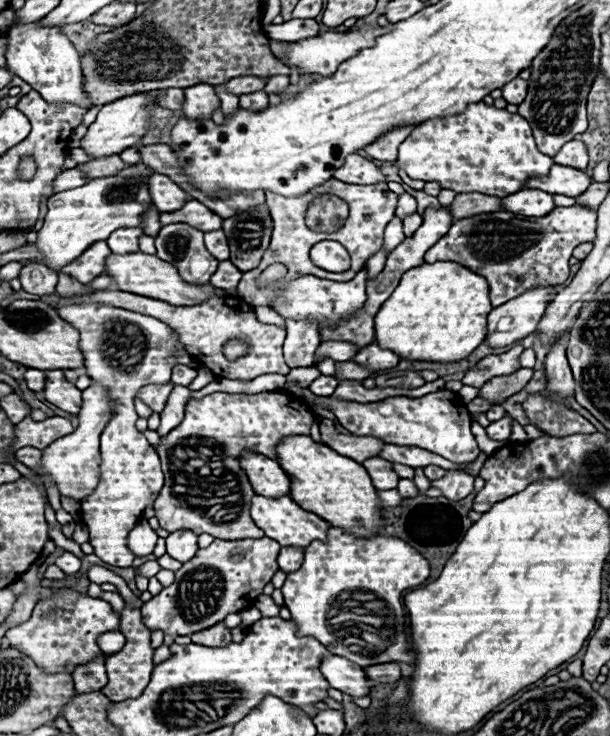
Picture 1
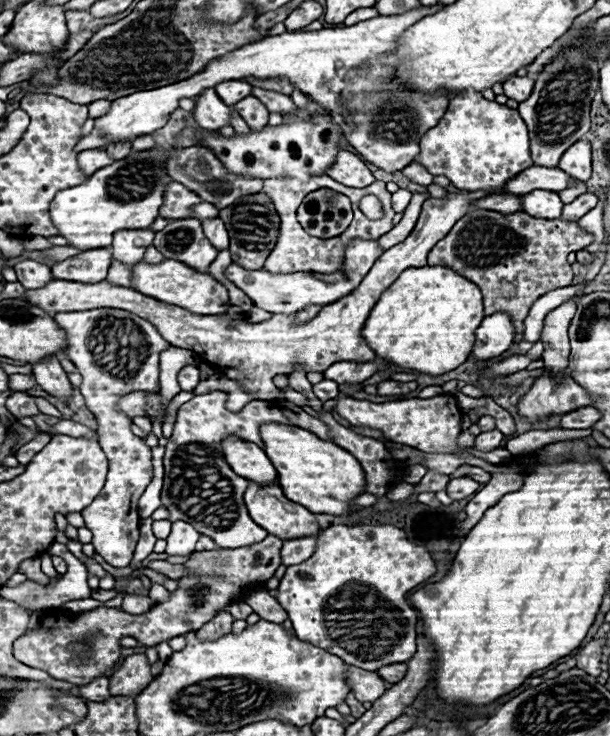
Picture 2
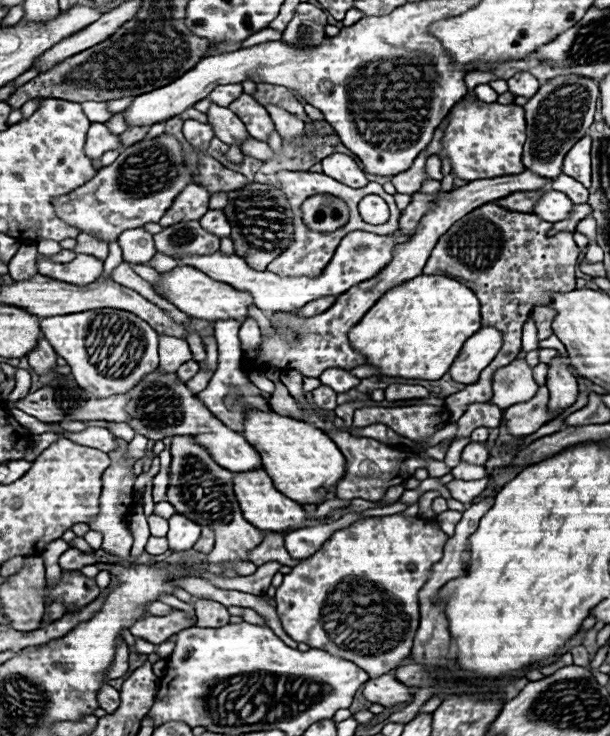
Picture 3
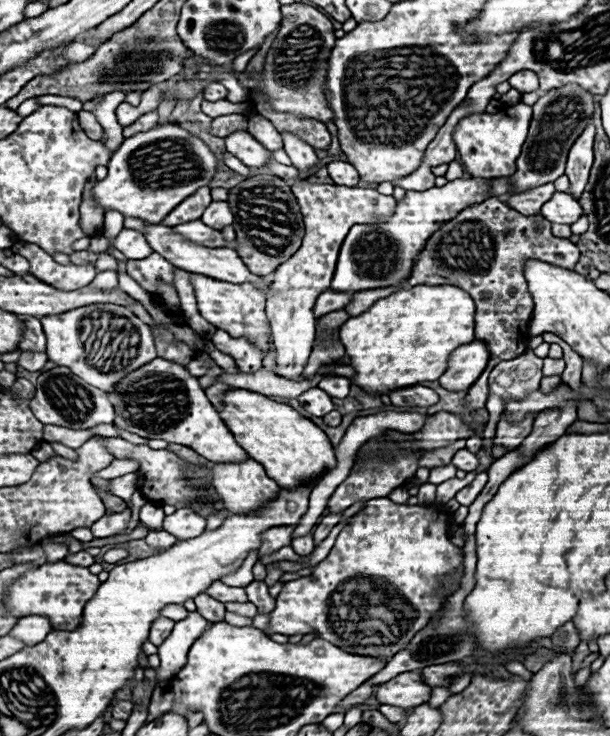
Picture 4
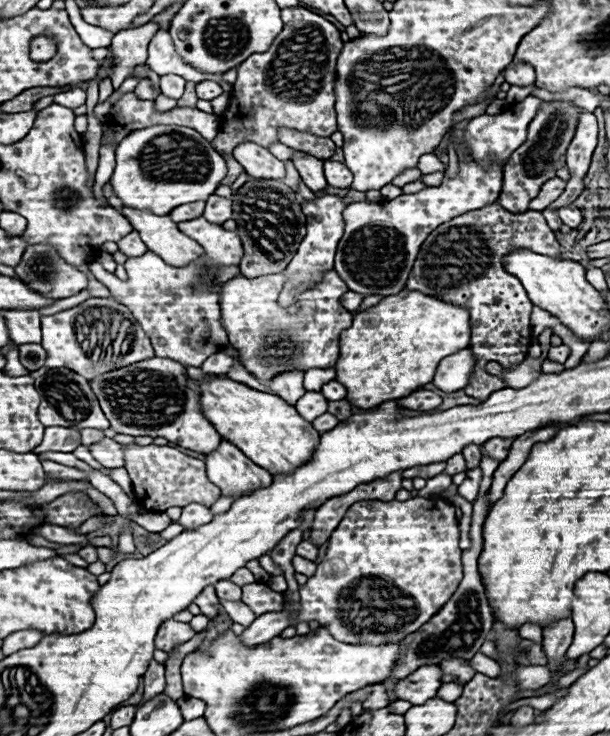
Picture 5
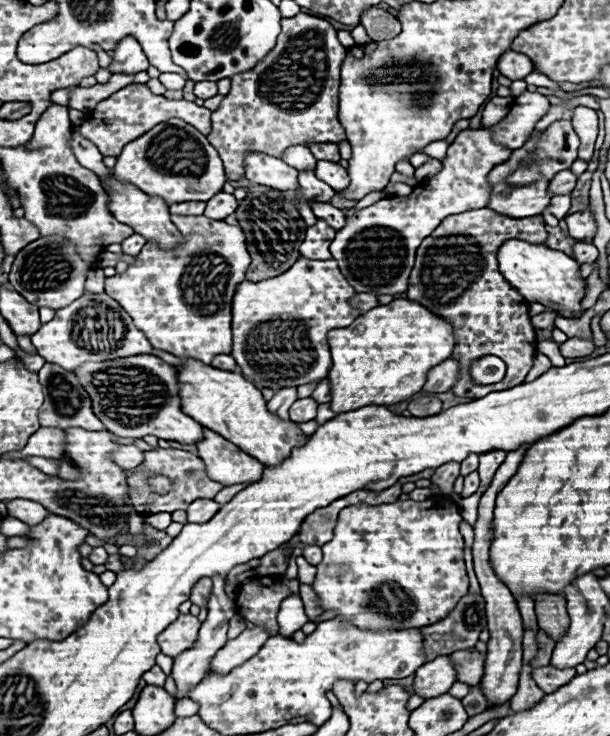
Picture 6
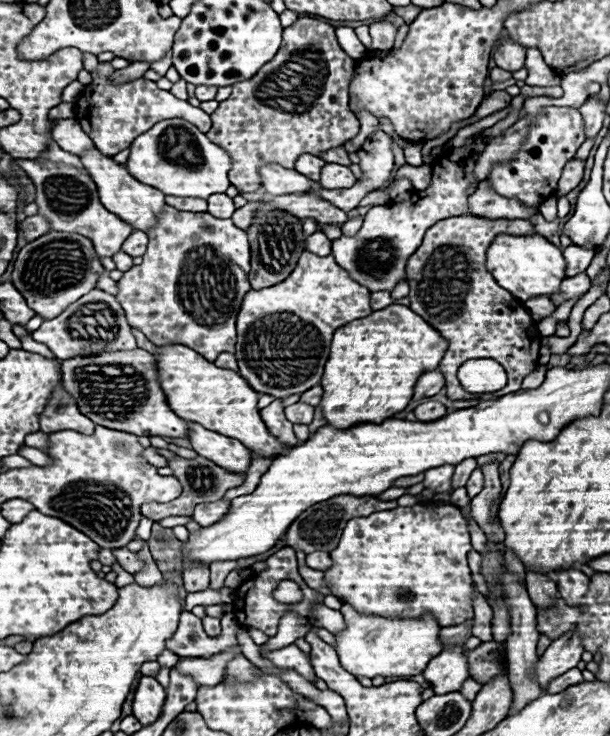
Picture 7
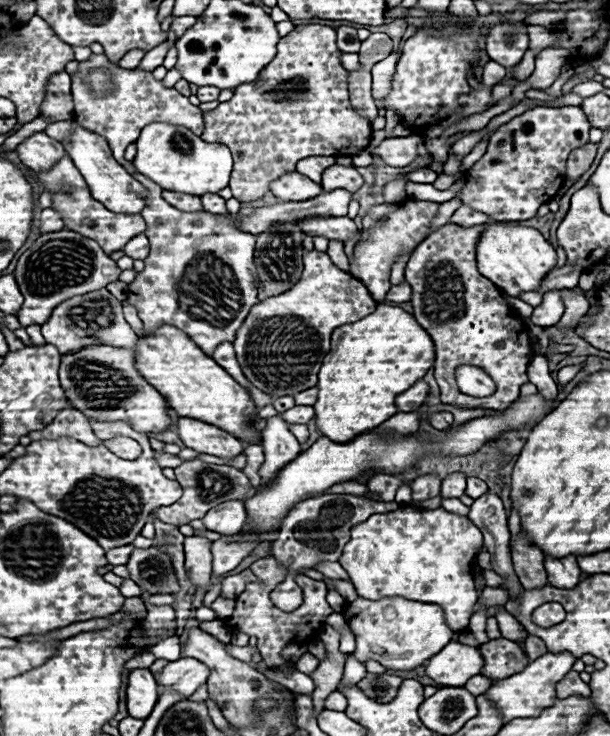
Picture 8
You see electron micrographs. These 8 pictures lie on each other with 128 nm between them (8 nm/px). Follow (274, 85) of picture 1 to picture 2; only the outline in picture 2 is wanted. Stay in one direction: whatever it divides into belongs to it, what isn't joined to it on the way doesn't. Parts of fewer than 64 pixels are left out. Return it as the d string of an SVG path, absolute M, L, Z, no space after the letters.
M254 88L252 90L254 96L258 96L258 100L262 100L270 112L280 112L280 114L294 114L296 106L294 102L280 92L272 92L272 90L262 90L262 88Z

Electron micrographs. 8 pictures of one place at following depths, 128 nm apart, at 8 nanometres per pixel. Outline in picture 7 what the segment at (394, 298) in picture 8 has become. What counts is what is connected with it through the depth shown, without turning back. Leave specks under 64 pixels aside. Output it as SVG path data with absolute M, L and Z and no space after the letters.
M372 292L370 294L370 306L372 306L372 310L382 310L382 308L386 308L390 304L392 304L390 292Z

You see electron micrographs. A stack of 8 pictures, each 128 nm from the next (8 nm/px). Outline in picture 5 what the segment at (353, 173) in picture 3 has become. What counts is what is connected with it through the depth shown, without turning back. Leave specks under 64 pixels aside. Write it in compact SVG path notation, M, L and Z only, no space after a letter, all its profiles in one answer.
M324 162L324 172L326 172L326 180L330 186L336 188L350 188L352 184L352 172L342 164L342 162Z

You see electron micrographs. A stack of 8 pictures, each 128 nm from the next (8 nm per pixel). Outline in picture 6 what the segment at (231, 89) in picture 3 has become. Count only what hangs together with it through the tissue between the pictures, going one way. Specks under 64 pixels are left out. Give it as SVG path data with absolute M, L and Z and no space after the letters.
M196 82L194 94L196 94L198 98L206 100L206 98L212 98L212 96L218 94L218 86L216 86L216 82Z

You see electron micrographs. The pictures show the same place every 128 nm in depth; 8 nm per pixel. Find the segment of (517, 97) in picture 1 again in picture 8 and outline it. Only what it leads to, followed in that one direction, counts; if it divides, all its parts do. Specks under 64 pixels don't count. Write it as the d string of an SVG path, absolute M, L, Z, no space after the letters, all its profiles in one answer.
M524 22L496 24L486 36L486 52L490 60L504 68L516 66L528 50L528 34Z

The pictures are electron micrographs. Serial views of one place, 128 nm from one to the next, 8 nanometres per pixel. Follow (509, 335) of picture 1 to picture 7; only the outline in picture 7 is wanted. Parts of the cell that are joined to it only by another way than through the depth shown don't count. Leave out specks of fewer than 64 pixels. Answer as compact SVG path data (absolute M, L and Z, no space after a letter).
M440 370L424 372L424 374L418 378L418 384L416 384L416 388L414 388L414 398L416 398L416 400L422 400L424 396L430 398L430 396L438 394L442 388L444 388L444 374L442 374Z

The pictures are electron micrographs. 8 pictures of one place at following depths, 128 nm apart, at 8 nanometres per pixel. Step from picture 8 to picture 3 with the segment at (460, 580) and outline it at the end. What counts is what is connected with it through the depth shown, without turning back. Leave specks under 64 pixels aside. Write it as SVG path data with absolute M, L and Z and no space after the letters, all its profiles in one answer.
M400 514L366 518L334 532L314 556L294 566L290 574L284 574L284 582L276 590L276 608L286 634L296 642L306 642L310 648L320 646L322 650L354 662L366 670L370 678L378 678L394 670L400 666L402 658L410 656L412 640L420 622L418 590L428 582L432 566L438 562L438 558L442 558L446 538L448 536L438 528L438 524L424 524L424 520L418 516L404 518Z

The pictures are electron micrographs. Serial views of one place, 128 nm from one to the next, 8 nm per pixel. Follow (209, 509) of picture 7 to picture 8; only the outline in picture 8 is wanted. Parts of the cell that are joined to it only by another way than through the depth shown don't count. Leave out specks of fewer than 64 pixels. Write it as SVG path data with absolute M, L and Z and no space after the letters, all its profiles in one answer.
M242 500L222 502L222 504L214 506L212 510L208 510L206 516L202 518L202 522L208 530L218 532L222 536L238 534L244 520L246 520L246 510L244 510Z

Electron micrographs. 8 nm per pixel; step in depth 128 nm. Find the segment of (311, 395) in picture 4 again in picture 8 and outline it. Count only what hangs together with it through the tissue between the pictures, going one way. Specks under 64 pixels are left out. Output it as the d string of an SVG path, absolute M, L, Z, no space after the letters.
M294 406L286 412L282 412L282 418L290 424L308 424L314 418L314 408L312 406Z

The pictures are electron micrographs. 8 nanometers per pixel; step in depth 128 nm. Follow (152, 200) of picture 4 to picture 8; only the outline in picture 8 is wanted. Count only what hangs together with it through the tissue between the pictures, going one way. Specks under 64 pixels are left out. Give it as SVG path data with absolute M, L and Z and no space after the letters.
M154 122L140 132L136 140L138 152L132 160L138 174L156 182L162 190L180 192L180 194L216 194L228 186L232 172L232 156L224 144L208 144L200 136L192 134L184 126Z

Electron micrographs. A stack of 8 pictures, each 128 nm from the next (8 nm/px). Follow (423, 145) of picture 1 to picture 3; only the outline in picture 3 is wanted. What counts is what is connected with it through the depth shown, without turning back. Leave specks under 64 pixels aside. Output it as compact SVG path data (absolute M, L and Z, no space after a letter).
M474 92L468 94L452 108L448 126L442 136L442 152L450 160L452 174L460 180L472 182L482 178L496 178L506 174L520 174L524 168L522 164L522 146L526 140L526 124L524 124L524 110L516 104L486 104L476 100Z

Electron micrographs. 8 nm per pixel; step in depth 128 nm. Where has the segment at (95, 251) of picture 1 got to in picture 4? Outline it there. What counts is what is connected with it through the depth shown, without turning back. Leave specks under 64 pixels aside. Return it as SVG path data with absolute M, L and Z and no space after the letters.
M16 242L12 250L30 260L30 274L42 278L42 282L58 286L58 290L78 290L82 286L88 286L98 272L92 264L58 264L50 254L46 254L40 246L34 244Z

